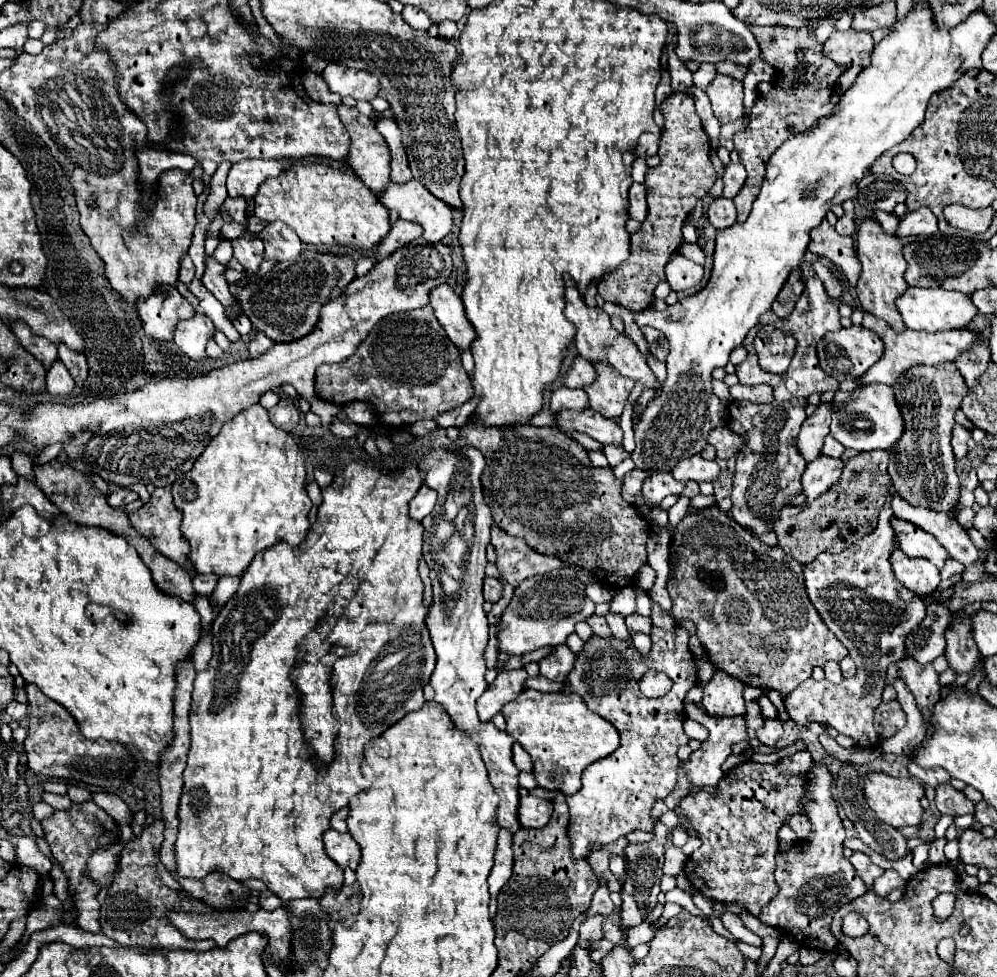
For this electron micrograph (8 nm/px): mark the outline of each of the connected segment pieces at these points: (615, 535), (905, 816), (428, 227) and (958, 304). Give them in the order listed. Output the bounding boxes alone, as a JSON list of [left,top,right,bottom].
[[451,423,651,587],[865,771,923,829],[377,181,453,243],[897,287,977,333]]

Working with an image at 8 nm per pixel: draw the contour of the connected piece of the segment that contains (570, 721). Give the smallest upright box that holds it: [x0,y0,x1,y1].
[501,689,619,795]

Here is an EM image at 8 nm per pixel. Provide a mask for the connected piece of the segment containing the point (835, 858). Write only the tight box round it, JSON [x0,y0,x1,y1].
[759,763,867,951]

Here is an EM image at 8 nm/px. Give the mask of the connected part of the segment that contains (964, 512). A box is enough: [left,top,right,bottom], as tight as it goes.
[957,507,975,529]

